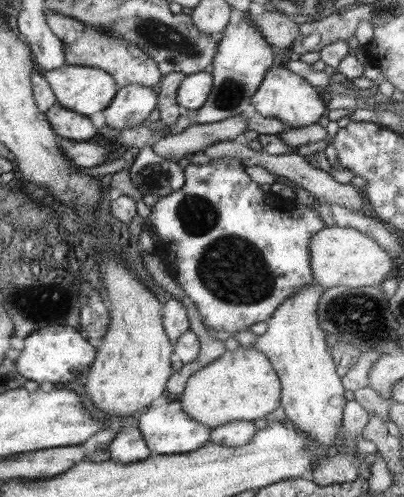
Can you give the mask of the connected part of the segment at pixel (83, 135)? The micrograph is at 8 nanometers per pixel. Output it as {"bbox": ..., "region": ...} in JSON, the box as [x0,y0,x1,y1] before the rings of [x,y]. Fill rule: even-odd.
{"bbox":[46,104,97,140],"region":[[[54,104],[46,113],[53,132],[62,139],[91,140],[97,134],[97,128],[91,124],[91,119],[82,114],[77,114],[68,108]]]}

